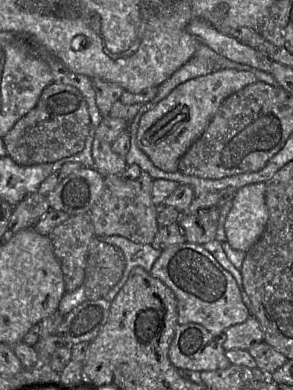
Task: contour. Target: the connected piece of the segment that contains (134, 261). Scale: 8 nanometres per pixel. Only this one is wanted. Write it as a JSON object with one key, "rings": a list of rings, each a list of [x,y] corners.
{"rings":[[[98,236],[102,241],[119,247],[125,257],[125,269],[119,282],[103,297],[111,302],[114,300],[120,289],[126,283],[131,270],[134,267],[142,267],[145,271],[151,271],[153,264],[160,257],[162,251],[154,249],[151,244],[139,244],[119,236]]]}

